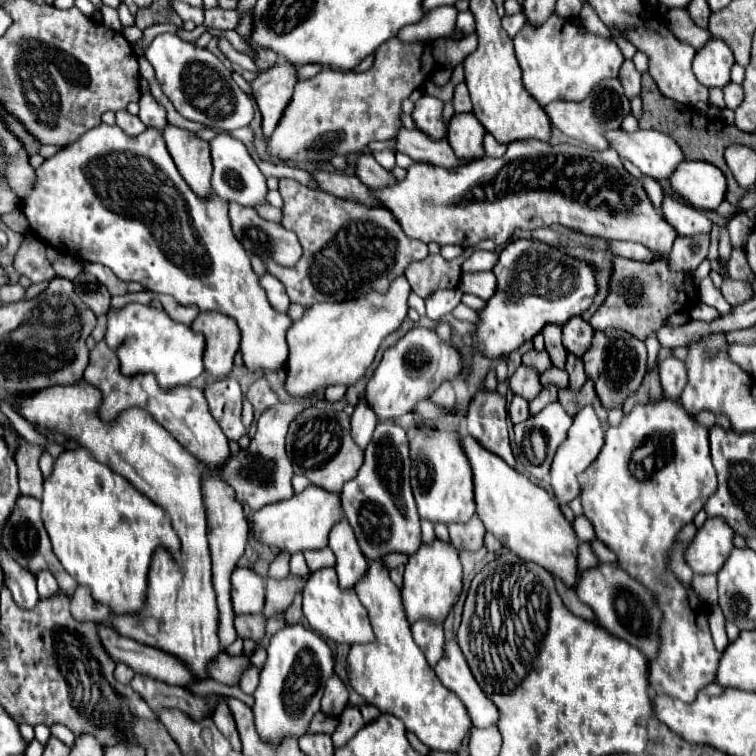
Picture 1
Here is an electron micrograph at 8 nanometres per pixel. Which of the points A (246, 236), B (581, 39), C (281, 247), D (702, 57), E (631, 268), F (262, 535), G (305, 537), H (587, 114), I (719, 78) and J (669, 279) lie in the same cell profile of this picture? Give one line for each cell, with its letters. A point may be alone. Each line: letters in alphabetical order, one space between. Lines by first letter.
A C
B
D I
E J
F G
H

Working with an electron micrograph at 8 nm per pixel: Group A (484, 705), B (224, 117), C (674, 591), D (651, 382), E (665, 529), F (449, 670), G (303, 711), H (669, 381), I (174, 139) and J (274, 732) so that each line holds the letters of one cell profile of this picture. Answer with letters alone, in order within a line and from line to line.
A F
B
C E
D
G J
H
I

